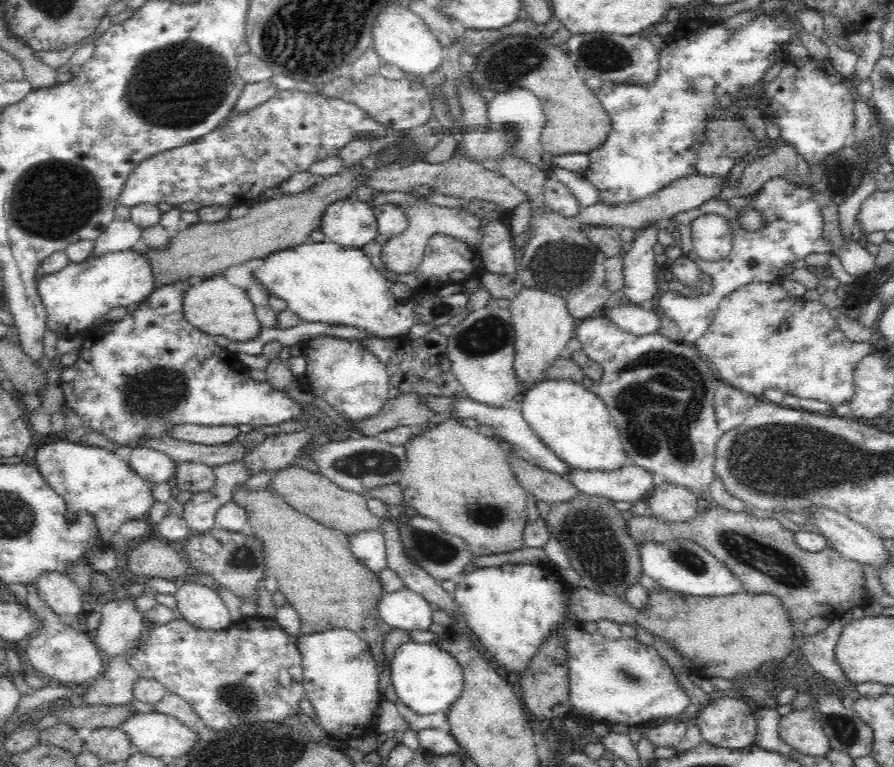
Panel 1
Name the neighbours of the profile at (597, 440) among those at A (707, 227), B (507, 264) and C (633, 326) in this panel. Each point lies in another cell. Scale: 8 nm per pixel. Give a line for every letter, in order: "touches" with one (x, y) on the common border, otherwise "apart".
A: apart
B: apart
C: apart

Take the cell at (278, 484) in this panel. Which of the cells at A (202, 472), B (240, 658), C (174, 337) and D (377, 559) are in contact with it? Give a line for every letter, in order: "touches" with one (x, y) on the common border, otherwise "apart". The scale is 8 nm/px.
A: apart
B: apart
C: apart
D: touches (363, 530)

